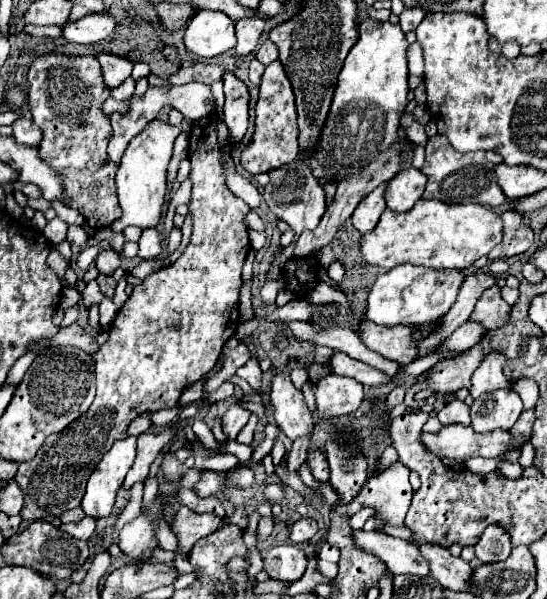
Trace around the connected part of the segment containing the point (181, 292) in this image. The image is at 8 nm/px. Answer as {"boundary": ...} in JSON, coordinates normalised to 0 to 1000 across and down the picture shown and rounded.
{"boundary":[[[375,194],[353,207],[346,224],[346,267],[349,267],[349,304],[353,327],[346,354],[353,361],[353,391],[338,421],[320,441],[269,461],[218,518],[214,531],[199,548],[199,568],[181,581],[174,598],[177,628],[177,661],[166,681],[133,701],[119,718],[90,728],[71,748],[60,768],[38,771],[31,785],[31,808],[46,821],[46,841],[38,851],[42,868],[68,868],[79,861],[108,861],[119,851],[133,851],[148,841],[155,825],[155,805],[185,768],[185,758],[207,745],[210,735],[232,731],[232,711],[261,688],[280,688],[294,681],[316,681],[327,674],[331,654],[353,638],[367,634],[404,594],[411,571],[430,558],[437,541],[437,481],[441,481],[441,447],[455,421],[455,394],[444,377],[444,361],[455,344],[433,331],[411,307],[411,287],[400,267],[397,247],[397,207],[393,194]]]}

